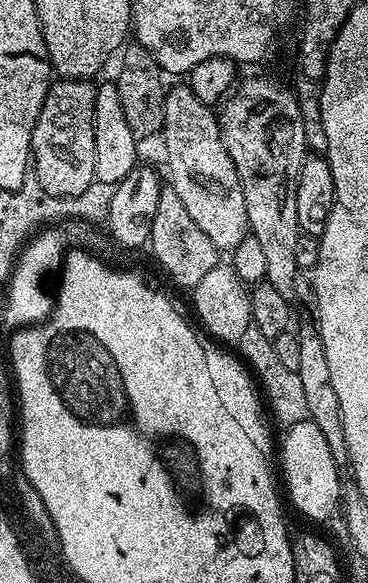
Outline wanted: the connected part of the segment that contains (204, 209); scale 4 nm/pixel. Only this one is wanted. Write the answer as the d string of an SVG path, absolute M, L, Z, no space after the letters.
M182 83L165 94L161 139L166 144L169 188L180 195L180 203L184 203L188 215L192 215L192 223L208 235L217 249L233 251L248 233L248 215L240 175L236 175L236 167L222 142L215 110L201 102L189 84Z

